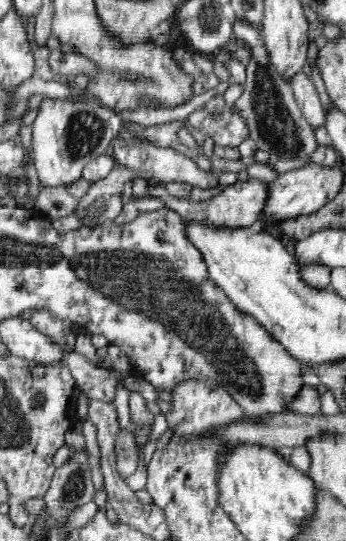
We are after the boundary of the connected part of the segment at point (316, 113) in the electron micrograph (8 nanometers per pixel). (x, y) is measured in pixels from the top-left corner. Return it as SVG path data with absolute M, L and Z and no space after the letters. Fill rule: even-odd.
M300 72L293 80L291 88L296 103L310 127L313 130L325 127L326 113L322 108L322 102L320 102L317 89L312 80L307 78L303 72Z

